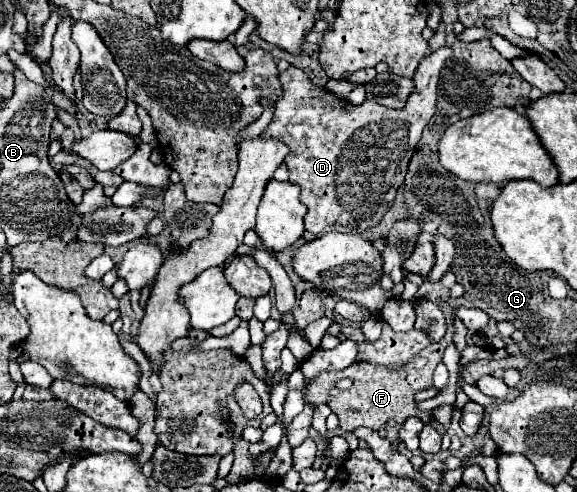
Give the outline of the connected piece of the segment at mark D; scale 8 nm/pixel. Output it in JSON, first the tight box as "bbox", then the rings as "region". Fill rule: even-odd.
{"bbox":[263,48,451,236],"region":[[[439,48],[431,56],[421,60],[417,68],[417,76],[413,78],[415,90],[409,94],[405,108],[399,110],[391,110],[387,106],[369,100],[365,100],[359,106],[353,106],[347,100],[335,98],[327,88],[315,86],[305,74],[305,70],[297,66],[289,66],[289,70],[281,72],[279,80],[281,80],[283,94],[279,96],[281,100],[277,100],[273,120],[263,130],[263,136],[281,138],[291,150],[289,156],[285,158],[285,164],[289,170],[289,182],[301,186],[301,202],[307,206],[307,214],[305,214],[307,232],[319,236],[333,226],[365,230],[379,224],[383,214],[393,204],[399,186],[403,184],[407,164],[413,156],[413,148],[419,142],[423,128],[429,124],[431,116],[435,114],[439,74],[449,58],[451,58],[451,50]]]}

